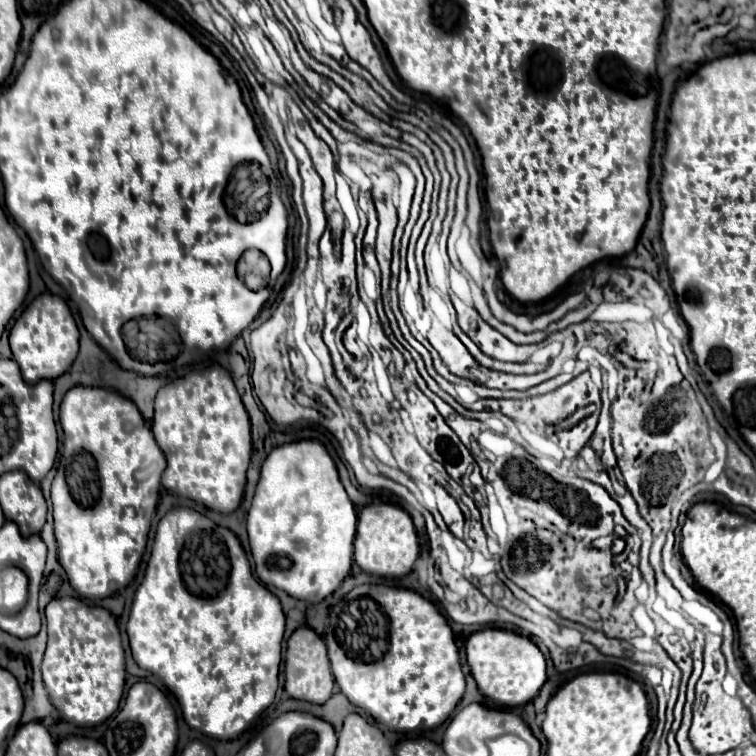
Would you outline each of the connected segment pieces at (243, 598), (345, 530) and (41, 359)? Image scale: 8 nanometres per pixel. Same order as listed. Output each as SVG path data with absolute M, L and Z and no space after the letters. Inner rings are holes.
M171 509L159 521L155 541L153 541L151 559L149 559L147 571L145 571L145 579L135 593L135 601L133 601L133 607L131 607L131 615L129 615L129 623L127 623L127 635L129 635L129 645L131 645L131 651L133 651L133 657L135 657L137 665L141 669L147 669L147 671L155 673L165 683L165 687L171 693L177 695L177 699L181 703L181 709L183 709L183 717L185 717L185 721L191 729L197 729L197 731L201 731L205 735L211 735L215 739L221 739L221 741L233 741L253 723L253 719L259 713L263 713L273 703L277 687L279 687L277 675L279 675L279 663L281 663L283 631L285 631L285 615L281 611L279 599L263 583L259 583L253 577L247 555L245 555L239 539L229 529L223 529L223 527L215 525L211 519L199 515L193 509Z
M305 439L275 447L261 467L261 479L247 515L249 545L255 561L255 571L265 585L273 585L293 599L305 603L319 603L339 589L353 565L353 539L357 527L357 513L349 501L333 459L327 449L315 441Z
M43 293L37 297L15 321L11 335L11 351L13 359L17 361L25 383L35 385L41 379L53 381L61 377L75 361L79 353L79 331L75 319L67 307L67 303L51 293Z

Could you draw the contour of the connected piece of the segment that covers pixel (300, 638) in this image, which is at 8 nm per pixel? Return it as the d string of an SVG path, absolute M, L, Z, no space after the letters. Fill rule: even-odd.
M301 627L287 643L285 655L285 691L289 697L309 703L325 703L335 691L335 679L331 673L325 641L309 627Z

